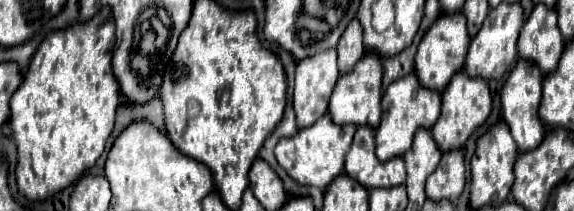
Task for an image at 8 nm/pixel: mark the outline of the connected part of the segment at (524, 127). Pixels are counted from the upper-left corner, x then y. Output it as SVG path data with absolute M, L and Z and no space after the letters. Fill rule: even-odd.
M518 60L518 64L510 72L510 76L502 88L502 94L500 94L502 96L502 116L512 132L512 138L518 144L518 152L534 150L542 142L544 132L546 132L546 128L538 116L538 106L540 106L540 98L542 98L542 78L544 76L536 64Z

